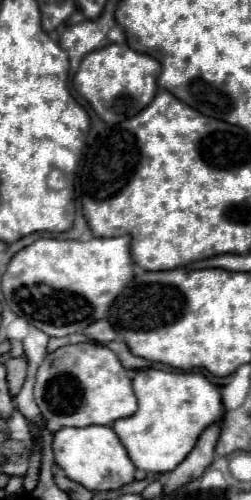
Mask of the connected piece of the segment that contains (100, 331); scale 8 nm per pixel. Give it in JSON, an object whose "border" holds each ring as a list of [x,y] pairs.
{"border":[[[107,319],[91,323],[87,329],[83,329],[83,335],[87,339],[91,339],[95,343],[103,343],[103,345],[109,343],[109,341],[113,341],[113,339],[117,339],[117,335],[115,335],[115,331],[113,331],[113,327],[109,325]]]}

